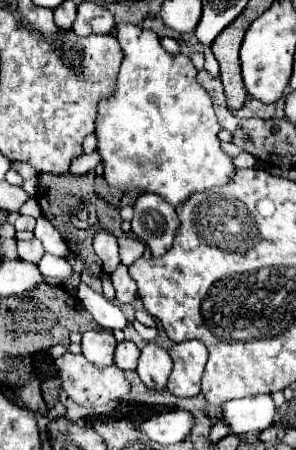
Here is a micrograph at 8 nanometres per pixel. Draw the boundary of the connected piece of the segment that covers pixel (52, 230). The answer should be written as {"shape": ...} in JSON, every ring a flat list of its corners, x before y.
{"shape":[[38,217,34,231,36,231,36,235,40,235,40,241,48,249,48,253,58,255,58,257,64,257,64,259,70,257,70,251,68,251,66,241,62,239,62,235,58,233,58,229,46,217]]}

